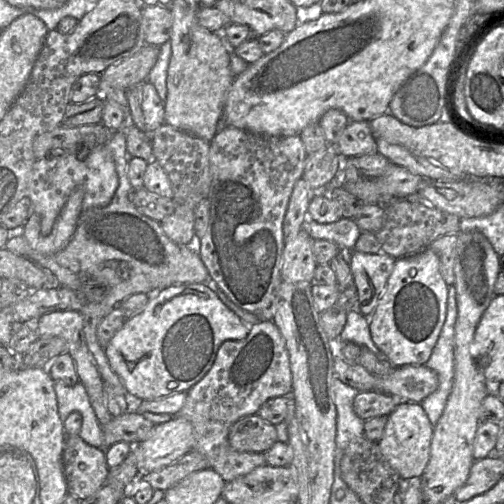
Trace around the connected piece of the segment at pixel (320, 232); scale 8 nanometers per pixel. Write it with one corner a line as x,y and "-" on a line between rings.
342,217
337,222
321,224
307,219
303,229
312,239
324,239
339,246
341,250
352,252
361,235
361,230
351,218

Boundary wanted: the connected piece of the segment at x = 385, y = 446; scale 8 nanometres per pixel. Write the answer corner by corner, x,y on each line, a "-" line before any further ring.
417,402
398,403
387,417
384,433
378,441
382,455
402,480
421,477
430,459
434,425

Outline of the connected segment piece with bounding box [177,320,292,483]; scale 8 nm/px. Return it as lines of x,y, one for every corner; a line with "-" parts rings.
272,320
259,321
249,326
249,333
244,339
226,340
221,344
211,369
187,391
186,401
177,415
188,420
193,427
193,450
202,454
207,459
209,468
220,474
226,483
266,464
265,453
239,452
230,446
228,436
231,426
246,415
257,414
268,399
291,396
291,391
292,373
285,339

